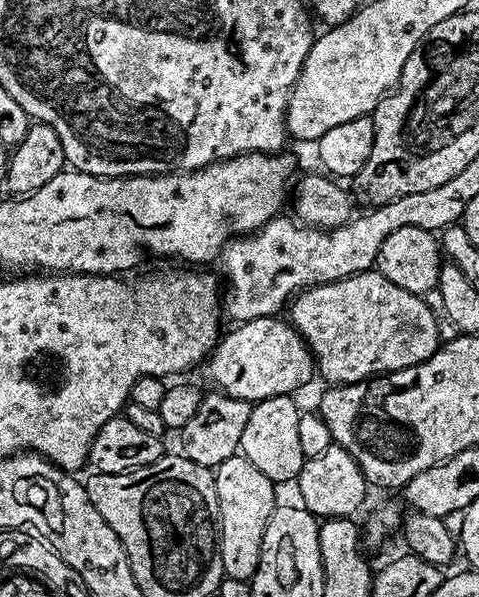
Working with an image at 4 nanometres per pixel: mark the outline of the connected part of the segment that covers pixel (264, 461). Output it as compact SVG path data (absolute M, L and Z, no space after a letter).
M293 396L269 397L254 405L248 424L244 426L241 456L248 459L259 471L264 471L272 482L297 477L302 469L303 456L300 451L300 438L296 423L300 406Z

